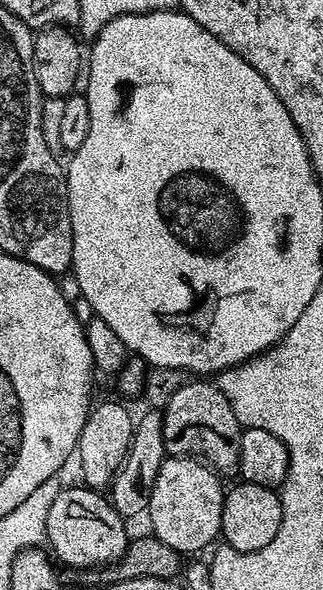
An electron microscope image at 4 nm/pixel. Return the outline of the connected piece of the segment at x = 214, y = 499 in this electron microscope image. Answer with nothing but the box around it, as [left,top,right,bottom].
[146,458,226,553]

